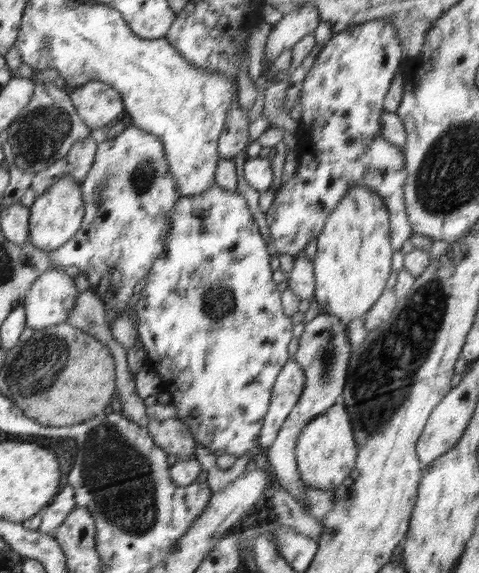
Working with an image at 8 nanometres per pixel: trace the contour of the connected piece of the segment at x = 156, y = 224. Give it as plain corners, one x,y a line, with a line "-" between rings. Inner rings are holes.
133,125
97,145
92,167
79,187
85,209
79,230
63,246
49,251
51,267
77,266
81,274
87,276
90,290
104,302
105,309
113,307
120,317
129,312
129,306
134,304
131,297
135,286
166,248
167,216
173,204
183,196
178,193
175,179
169,172
162,140

